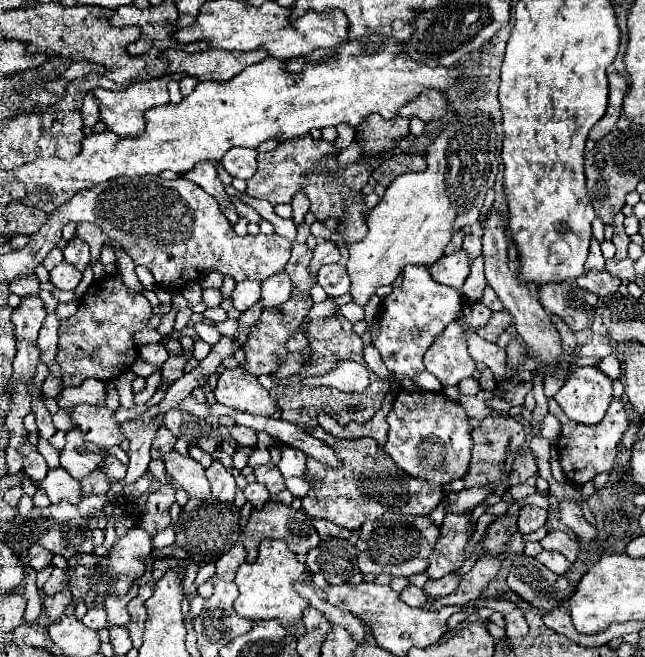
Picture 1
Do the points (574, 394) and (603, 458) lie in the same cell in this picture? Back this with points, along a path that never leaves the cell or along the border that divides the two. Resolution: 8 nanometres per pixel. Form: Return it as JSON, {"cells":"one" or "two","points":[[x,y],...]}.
{"cells":"two","points":[[554,398],[564,410],[567,418],[584,425],[593,425],[602,421],[613,397]]}

